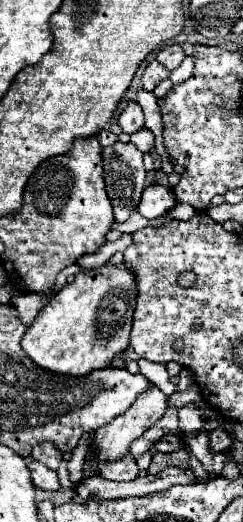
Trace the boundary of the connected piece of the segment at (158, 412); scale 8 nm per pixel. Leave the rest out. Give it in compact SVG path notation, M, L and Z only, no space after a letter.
M150 387L146 393L142 393L126 411L124 415L118 415L112 423L100 427L94 431L94 441L92 441L92 453L90 453L90 459L84 461L84 467L82 467L82 479L88 479L92 475L98 475L96 473L96 465L100 465L102 461L118 461L120 457L124 457L124 453L128 453L130 445L142 437L144 431L148 431L168 409L168 397L158 389L158 387Z

